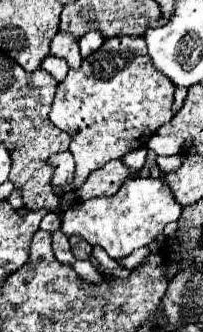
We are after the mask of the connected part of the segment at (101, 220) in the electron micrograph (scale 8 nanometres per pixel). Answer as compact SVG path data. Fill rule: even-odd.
M147 148L133 150L123 156L123 164L129 166L131 174L121 184L119 192L113 196L99 196L83 202L75 202L63 212L61 232L71 238L79 236L91 246L101 246L111 258L125 258L137 248L149 246L169 222L175 222L181 216L181 206L175 202L169 184L163 178L143 178L139 176L141 166L145 164Z

